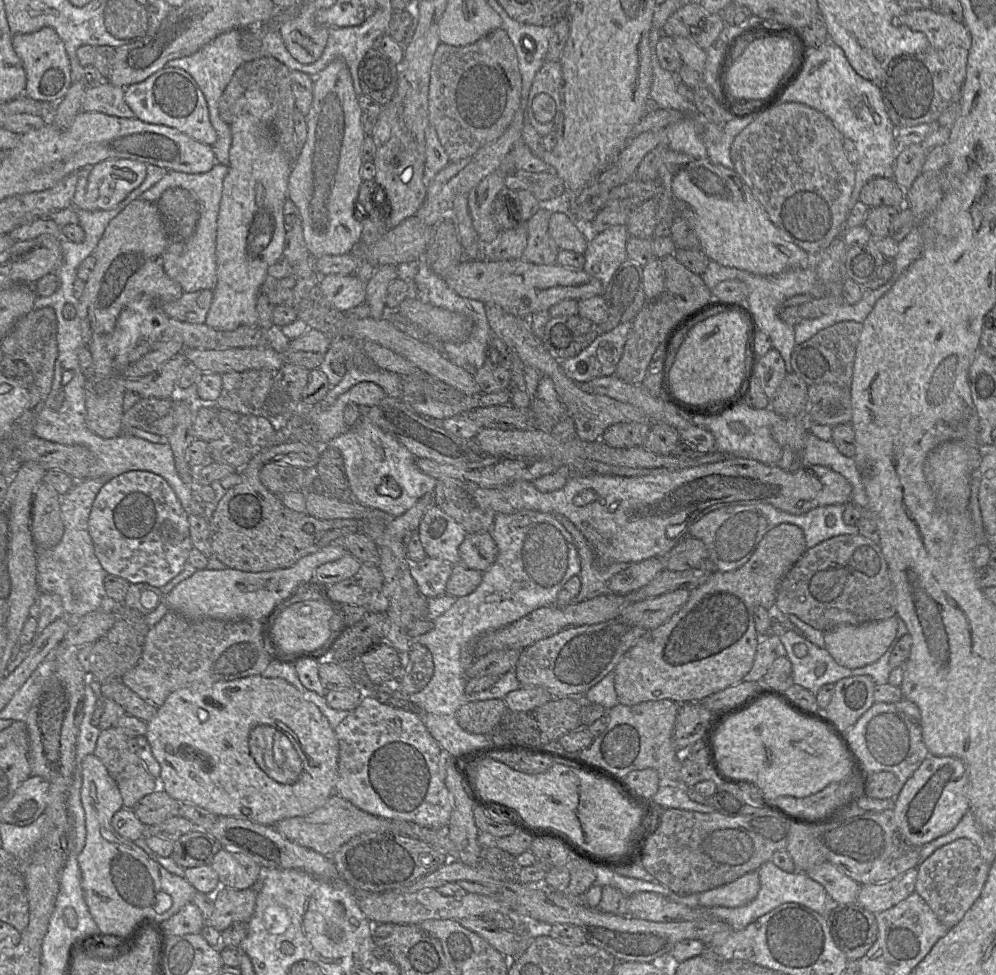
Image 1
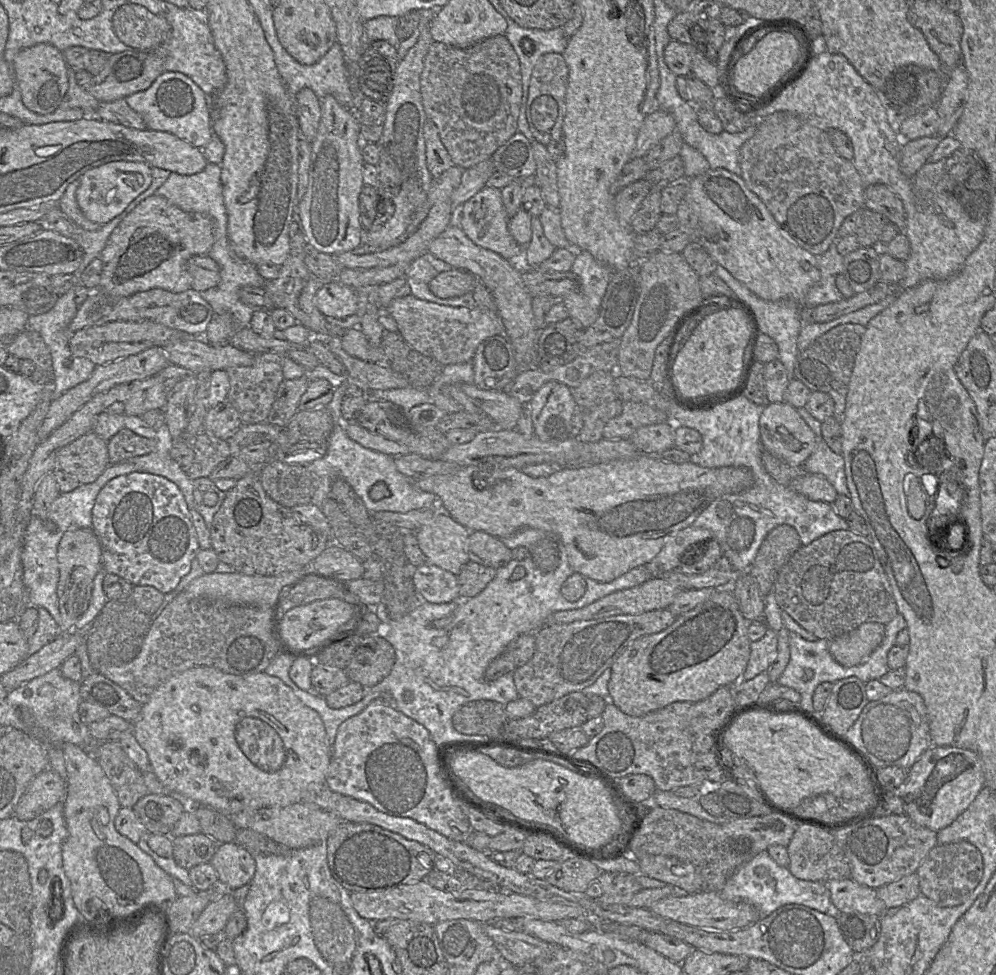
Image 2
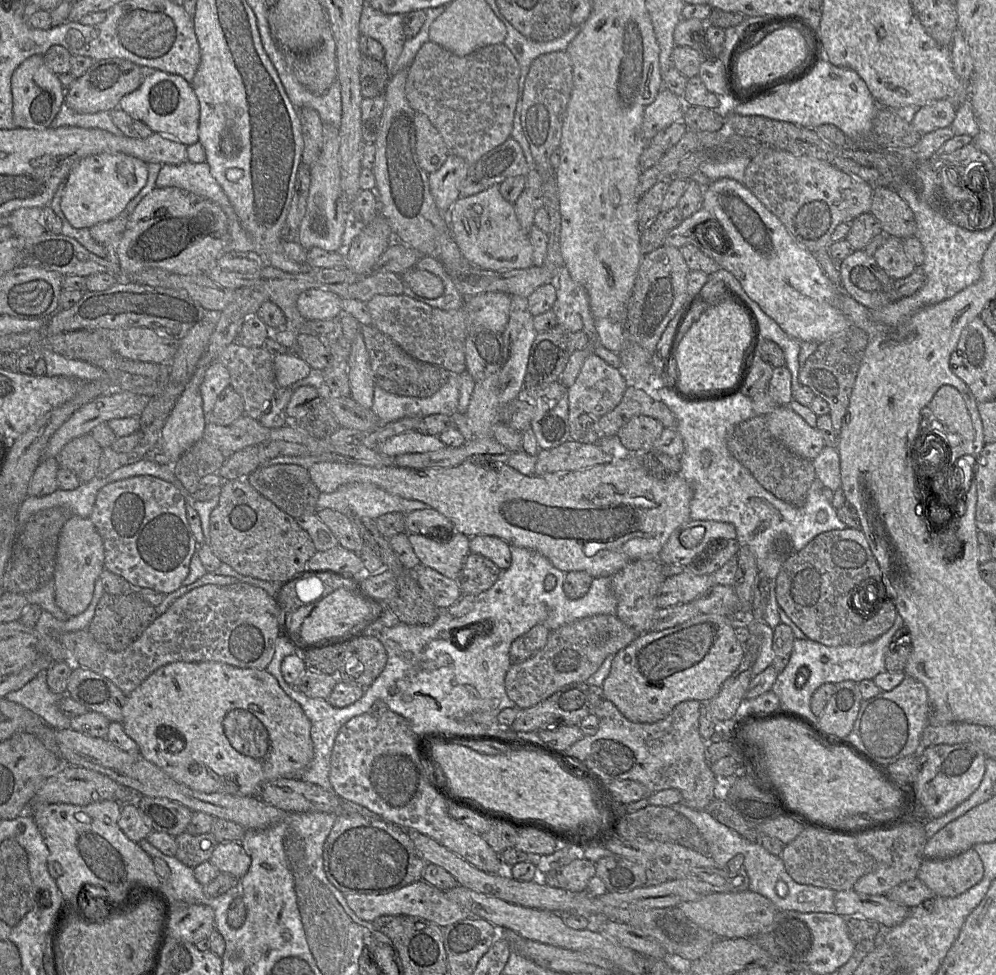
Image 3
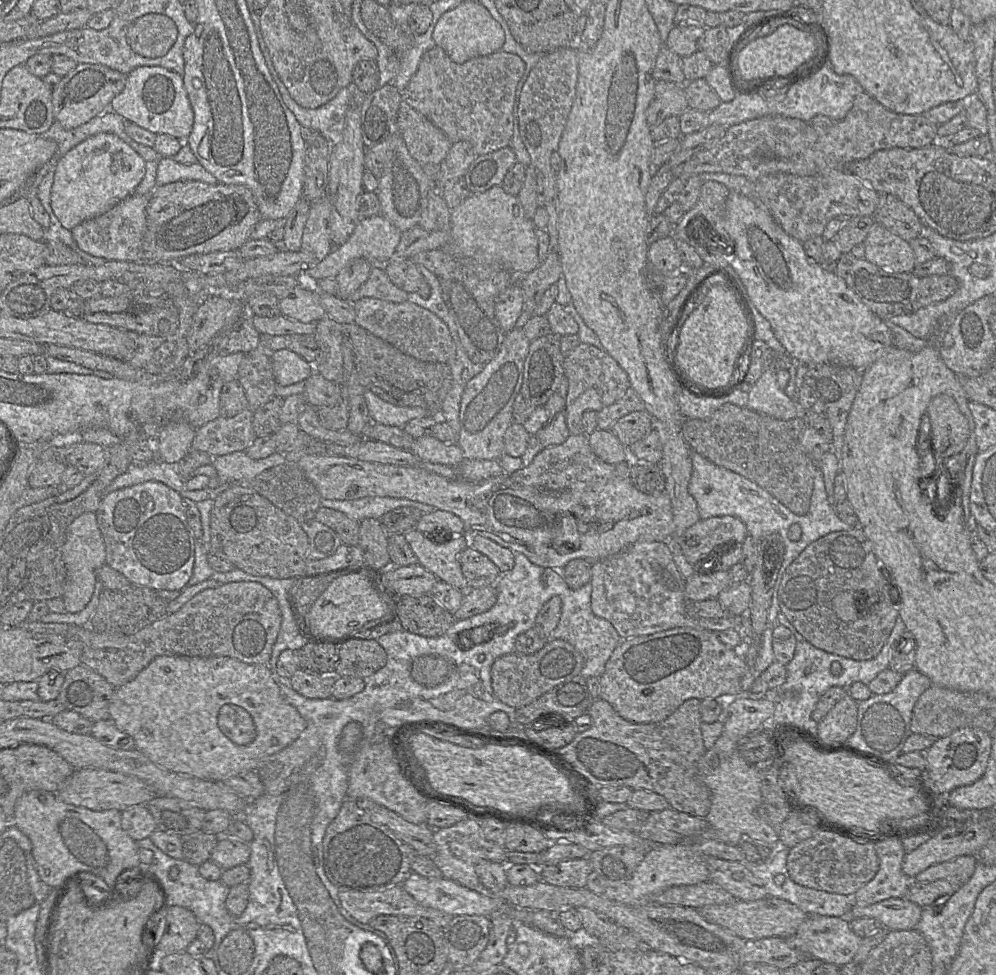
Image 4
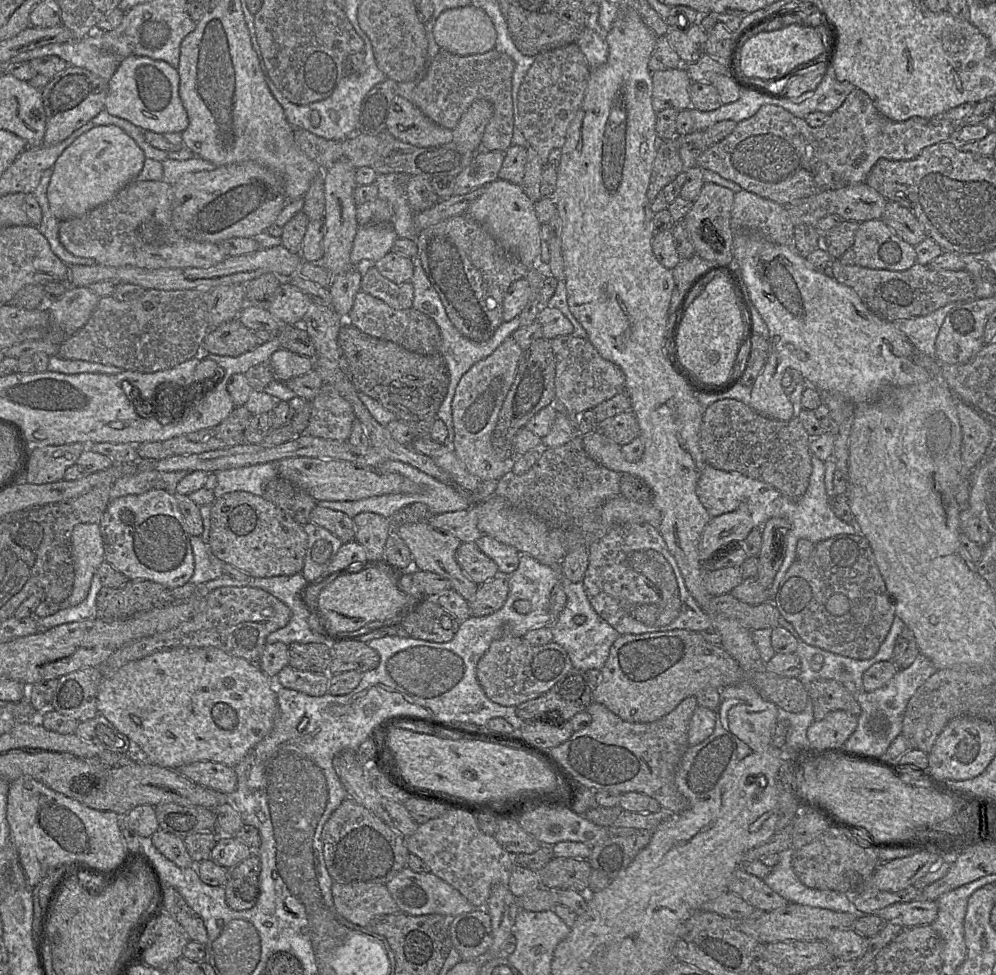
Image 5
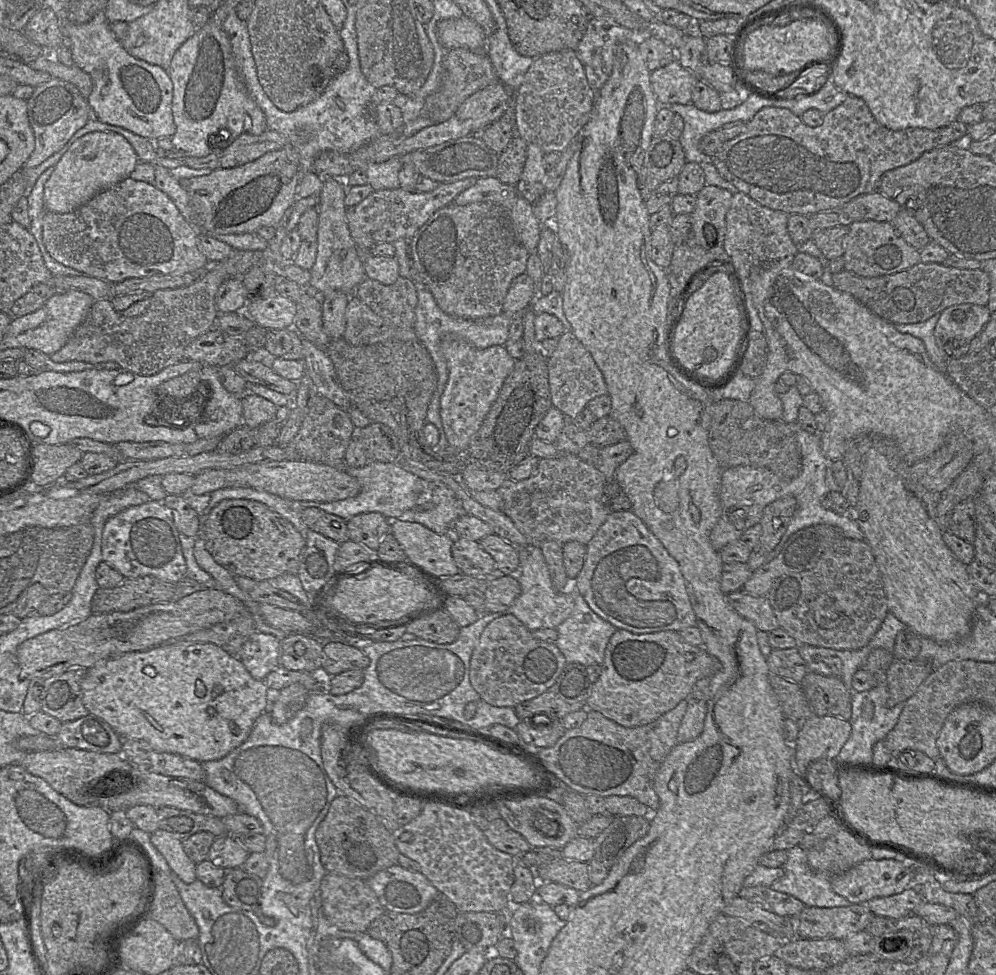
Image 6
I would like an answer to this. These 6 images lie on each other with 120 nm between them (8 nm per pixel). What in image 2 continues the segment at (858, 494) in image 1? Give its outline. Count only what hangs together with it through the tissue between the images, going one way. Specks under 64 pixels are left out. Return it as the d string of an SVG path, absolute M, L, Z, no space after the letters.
M818 439L814 452L804 462L803 468L805 472L824 476L839 495L849 497L844 458L832 451L824 440Z

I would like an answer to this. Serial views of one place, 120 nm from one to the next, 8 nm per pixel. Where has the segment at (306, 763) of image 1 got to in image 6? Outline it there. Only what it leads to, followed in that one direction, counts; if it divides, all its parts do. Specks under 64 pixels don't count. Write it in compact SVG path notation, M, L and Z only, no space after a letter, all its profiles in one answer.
M192 642L164 643L149 650L112 656L87 669L80 687L82 703L89 714L105 721L122 739L138 740L144 742L156 752L177 754L199 763L219 760L240 746L250 735L257 718L268 710L273 694L263 680L256 680L249 674L237 656L231 656L213 643Z

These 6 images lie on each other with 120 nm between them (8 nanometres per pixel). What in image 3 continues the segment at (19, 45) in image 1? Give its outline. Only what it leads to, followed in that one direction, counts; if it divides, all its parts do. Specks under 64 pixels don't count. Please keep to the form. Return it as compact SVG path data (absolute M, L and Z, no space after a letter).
M36 54L24 60L11 76L12 111L15 127L32 129L50 127L64 103L65 91L58 75L45 64L43 55Z

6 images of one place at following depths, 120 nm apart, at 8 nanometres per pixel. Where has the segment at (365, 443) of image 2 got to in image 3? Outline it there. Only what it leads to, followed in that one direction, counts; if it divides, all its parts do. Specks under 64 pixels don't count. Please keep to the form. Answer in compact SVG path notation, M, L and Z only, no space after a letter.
M414 431L389 438L377 450L389 457L395 457L401 454L437 451L444 447L445 444L437 436Z

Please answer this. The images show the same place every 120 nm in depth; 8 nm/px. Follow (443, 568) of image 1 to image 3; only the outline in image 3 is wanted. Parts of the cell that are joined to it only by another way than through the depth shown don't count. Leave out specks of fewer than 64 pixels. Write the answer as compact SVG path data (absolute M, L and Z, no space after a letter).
M419 565L413 572L419 586L439 609L448 609L463 595L458 580L447 578L423 565Z

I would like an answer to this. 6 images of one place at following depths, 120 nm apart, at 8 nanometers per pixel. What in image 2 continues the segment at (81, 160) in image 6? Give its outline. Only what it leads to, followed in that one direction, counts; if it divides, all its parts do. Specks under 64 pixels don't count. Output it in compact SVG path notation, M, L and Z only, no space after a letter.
M114 161L92 168L81 175L76 190L76 201L91 222L106 224L125 208L152 182L151 167L141 162Z

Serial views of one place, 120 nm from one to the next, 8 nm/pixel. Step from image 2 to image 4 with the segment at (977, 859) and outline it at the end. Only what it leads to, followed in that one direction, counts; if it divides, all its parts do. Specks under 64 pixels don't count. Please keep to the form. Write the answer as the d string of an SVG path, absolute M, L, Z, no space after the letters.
M962 855L950 861L931 865L916 875L917 882L933 882L948 880L952 883L965 884L975 872L977 865L976 856Z

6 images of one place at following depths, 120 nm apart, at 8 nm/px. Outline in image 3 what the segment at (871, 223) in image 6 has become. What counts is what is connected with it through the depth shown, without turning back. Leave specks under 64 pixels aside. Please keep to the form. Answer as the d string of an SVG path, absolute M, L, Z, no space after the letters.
M887 236L873 255L877 265L893 280L909 276L916 265L904 251L902 240Z

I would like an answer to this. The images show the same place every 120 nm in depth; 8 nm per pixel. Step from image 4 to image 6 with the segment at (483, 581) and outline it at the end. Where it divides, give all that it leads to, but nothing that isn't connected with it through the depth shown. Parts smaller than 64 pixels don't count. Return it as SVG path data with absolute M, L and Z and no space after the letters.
M455 537L451 553L460 572L465 575L483 578L496 575L495 560L477 541Z

